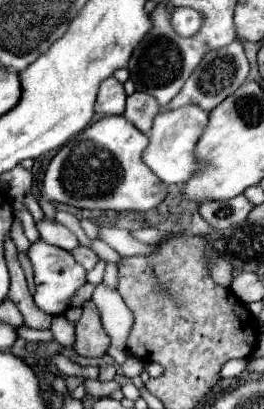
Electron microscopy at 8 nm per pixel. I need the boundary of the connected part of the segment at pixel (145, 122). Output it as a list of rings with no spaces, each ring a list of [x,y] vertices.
[[[135,91],[133,95],[127,97],[127,109],[125,109],[125,119],[131,121],[141,133],[149,133],[153,117],[159,113],[159,103],[153,95]]]

